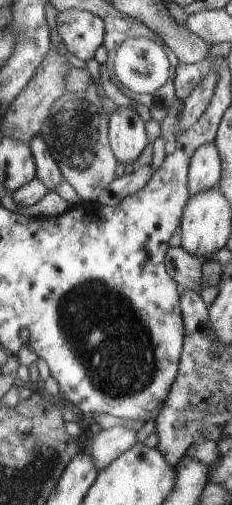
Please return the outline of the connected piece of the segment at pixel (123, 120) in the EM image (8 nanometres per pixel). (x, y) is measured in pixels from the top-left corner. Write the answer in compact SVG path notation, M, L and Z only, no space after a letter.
M129 106L116 107L109 117L108 138L111 138L115 159L123 166L132 165L147 144L145 122Z

